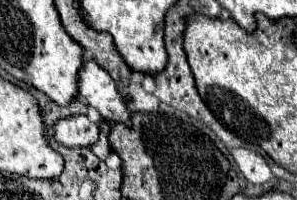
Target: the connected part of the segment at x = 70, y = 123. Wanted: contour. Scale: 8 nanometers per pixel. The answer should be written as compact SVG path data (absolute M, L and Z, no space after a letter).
M87 115L65 117L53 125L53 139L63 147L91 147L99 139L99 127Z

